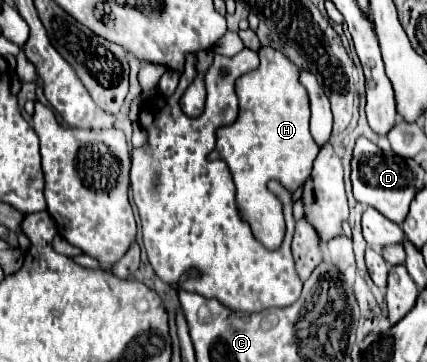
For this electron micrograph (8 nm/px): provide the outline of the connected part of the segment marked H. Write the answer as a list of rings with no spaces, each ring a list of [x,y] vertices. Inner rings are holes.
[[[261,46],[257,54],[259,66],[253,72],[243,74],[235,86],[239,98],[237,120],[229,126],[217,128],[216,146],[209,154],[209,160],[219,158],[227,162],[237,186],[237,210],[245,210],[245,222],[249,226],[251,222],[257,222],[257,226],[263,226],[261,232],[279,232],[267,226],[269,222],[279,228],[279,218],[281,234],[271,238],[271,244],[273,240],[279,244],[285,232],[281,202],[267,190],[267,182],[273,178],[273,170],[277,170],[277,182],[281,182],[289,192],[295,192],[311,174],[319,146],[309,132],[309,98],[305,88],[299,84],[297,66],[281,50],[269,46]],[[261,212],[273,216],[257,216]],[[267,218],[273,218],[275,222]]]

